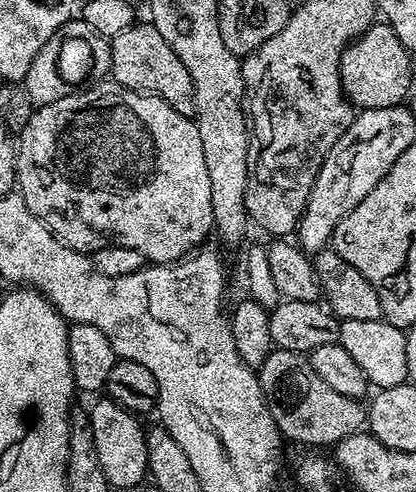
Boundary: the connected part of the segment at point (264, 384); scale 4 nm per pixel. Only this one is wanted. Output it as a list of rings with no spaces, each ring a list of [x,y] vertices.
[[[272,348],[263,364],[258,366],[257,376],[269,415],[273,415],[273,423],[288,442],[334,447],[341,439],[360,432],[367,425],[364,402],[333,391],[333,387],[328,387],[321,380],[321,375],[313,371],[310,360],[304,354]]]

